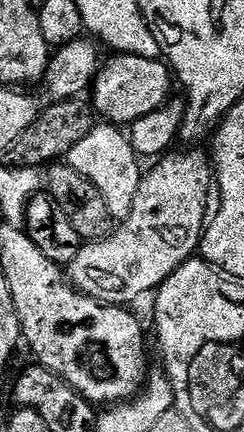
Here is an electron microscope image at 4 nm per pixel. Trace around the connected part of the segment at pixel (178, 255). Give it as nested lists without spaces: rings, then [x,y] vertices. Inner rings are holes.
[[[200,148],[190,151],[170,152],[163,155],[153,166],[143,173],[138,191],[134,196],[134,207],[128,217],[124,218],[108,235],[107,239],[83,243],[76,258],[68,265],[69,283],[81,294],[85,294],[104,305],[128,306],[144,294],[153,293],[171,276],[174,271],[193,257],[204,237],[208,215],[209,184],[214,174],[209,155]]]

